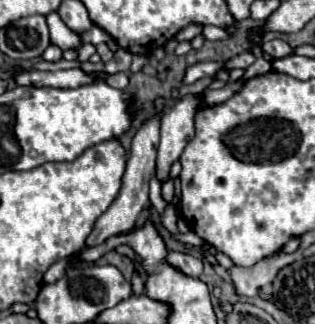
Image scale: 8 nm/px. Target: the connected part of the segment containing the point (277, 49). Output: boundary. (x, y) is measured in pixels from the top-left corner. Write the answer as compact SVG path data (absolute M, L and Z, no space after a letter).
M281 39L265 41L265 43L263 43L263 49L265 49L265 53L269 53L271 57L287 57L287 55L293 53L291 47L289 47L285 41L281 41Z

